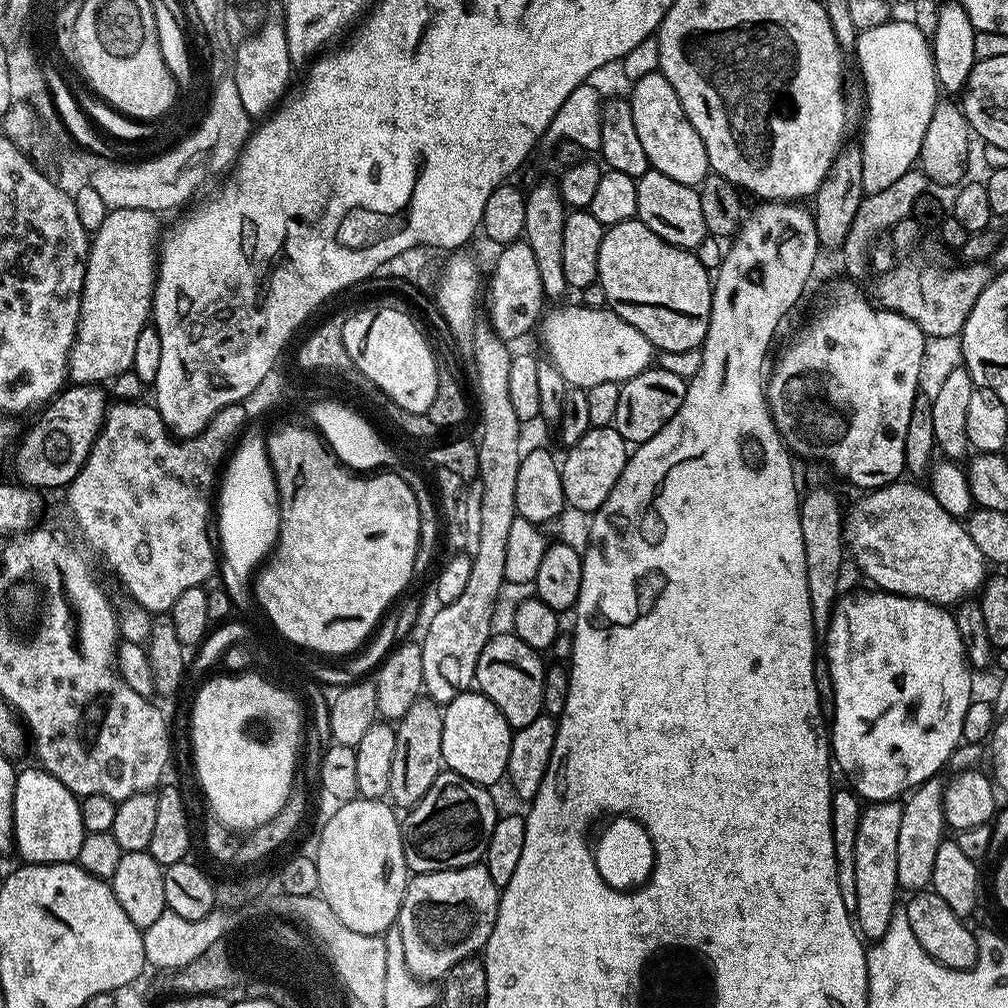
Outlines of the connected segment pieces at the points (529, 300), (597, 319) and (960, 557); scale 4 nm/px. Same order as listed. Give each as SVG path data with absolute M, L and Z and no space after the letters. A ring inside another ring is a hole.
M521 238L512 244L503 245L499 249L500 257L496 260L496 265L492 268L492 277L486 280L486 296L488 292L488 320L493 332L505 342L513 342L519 336L524 336L528 331L535 329L541 323L545 315L546 297L542 290L542 277L538 270L538 261L534 258L534 250L530 250L528 241Z
M579 302L565 303L543 317L539 325L540 340L548 351L547 359L566 378L572 388L588 389L602 382L621 385L624 381L653 367L654 349L642 330L634 330L626 318L605 306L586 308ZM564 307L565 308L560 308ZM653 355L653 356L652 356Z
M901 478L894 484L869 491L856 505L847 509L844 518L844 542L847 555L860 567L860 572L882 592L893 592L899 596L909 596L919 600L929 600L932 604L956 606L961 601L975 597L984 587L986 561L982 550L974 546L967 527L957 517L946 514L938 506L927 487L907 484Z

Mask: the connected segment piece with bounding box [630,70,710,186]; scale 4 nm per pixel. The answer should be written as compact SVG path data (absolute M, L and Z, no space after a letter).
M659 70L654 71L633 83L630 103L634 110L634 126L646 149L649 165L666 174L666 178L674 178L674 182L699 186L710 174L706 146L702 138L698 138L698 130L690 126L690 118L686 118L682 102L678 102L678 94L674 94L674 86L666 82Z

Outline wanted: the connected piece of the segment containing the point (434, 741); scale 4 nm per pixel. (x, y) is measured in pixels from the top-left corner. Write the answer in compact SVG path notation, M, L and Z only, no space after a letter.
M421 698L406 710L404 717L395 725L394 766L390 766L388 796L397 809L413 808L434 786L434 778L442 770L442 718L443 707L427 698Z

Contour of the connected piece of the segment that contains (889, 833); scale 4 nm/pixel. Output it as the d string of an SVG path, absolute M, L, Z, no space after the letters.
M896 800L872 802L861 811L858 838L854 841L854 878L858 906L854 923L863 939L875 942L886 934L890 918L898 907L896 892L901 891L898 882L898 830L902 826L903 803Z

